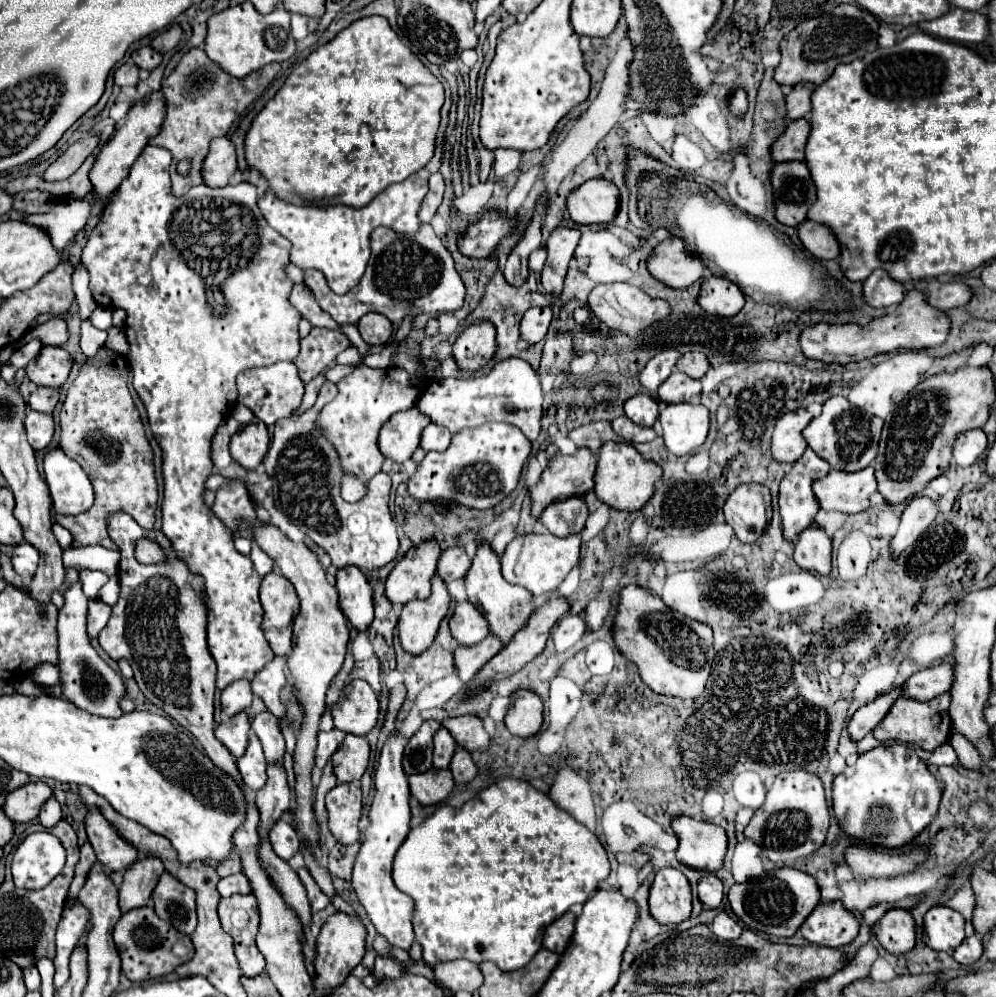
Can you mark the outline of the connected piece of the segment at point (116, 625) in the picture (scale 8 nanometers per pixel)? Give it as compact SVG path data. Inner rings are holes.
M115 511L107 517L107 531L111 541L119 547L121 551L121 561L119 561L119 601L113 605L111 619L107 627L99 633L99 645L101 649L113 659L127 659L129 665L133 667L135 681L143 695L157 707L161 707L165 713L169 713L181 727L185 727L203 747L207 757L219 767L225 769L225 773L239 783L239 787L245 791L243 781L239 781L239 769L235 769L235 757L231 751L217 741L213 735L215 721L213 721L213 695L215 695L215 661L207 649L207 597L203 597L203 577L191 573L183 561L175 557L175 549L171 549L171 541L167 541L167 535L157 529L143 529L129 513ZM135 537L153 537L159 541L159 545L167 551L167 563L159 565L141 565L133 557L133 547L135 547Z

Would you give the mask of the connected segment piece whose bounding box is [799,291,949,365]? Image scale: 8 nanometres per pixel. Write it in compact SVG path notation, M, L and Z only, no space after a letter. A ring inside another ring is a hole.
M909 291L907 297L897 305L897 309L889 311L883 317L873 319L869 325L815 323L801 331L799 345L801 345L801 353L807 359L847 365L847 363L871 359L879 353L891 353L897 349L937 347L947 339L947 333L949 333L949 317L943 311L929 307L921 291Z

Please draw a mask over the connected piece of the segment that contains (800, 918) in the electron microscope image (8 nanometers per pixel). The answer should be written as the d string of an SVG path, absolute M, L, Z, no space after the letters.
M781 867L763 873L755 881L733 885L729 889L729 903L737 919L749 929L775 937L793 937L819 903L819 887L811 875L793 867Z

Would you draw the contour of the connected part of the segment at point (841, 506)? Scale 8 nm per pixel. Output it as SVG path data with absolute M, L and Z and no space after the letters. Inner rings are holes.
M867 467L859 473L865 473L869 477L869 485L857 485L857 473L847 473L847 471L835 471L831 469L827 477L821 477L819 481L813 483L815 497L819 505L825 511L841 511L841 513L861 513L867 507L869 499L859 499L859 495L871 495L875 493L873 483L873 469Z

